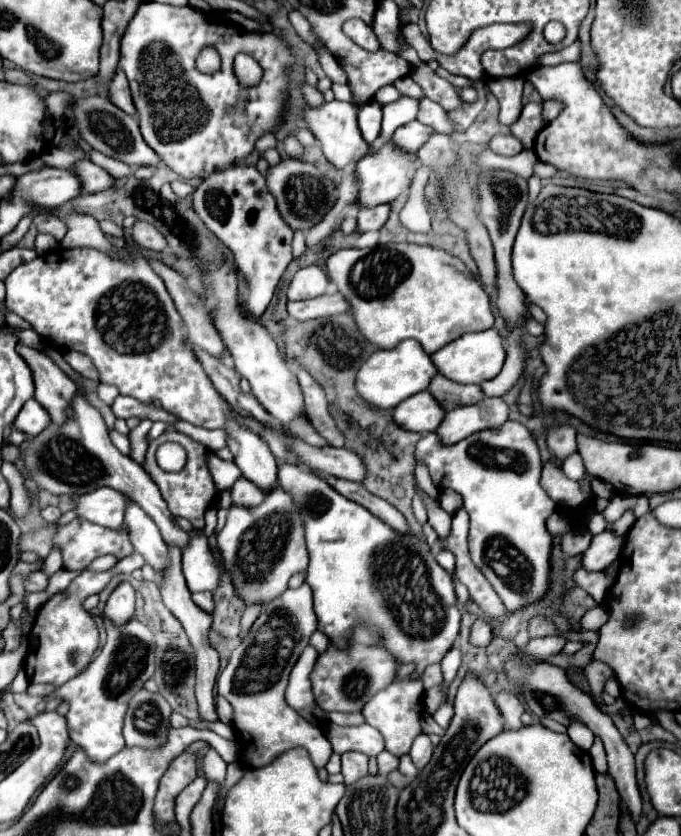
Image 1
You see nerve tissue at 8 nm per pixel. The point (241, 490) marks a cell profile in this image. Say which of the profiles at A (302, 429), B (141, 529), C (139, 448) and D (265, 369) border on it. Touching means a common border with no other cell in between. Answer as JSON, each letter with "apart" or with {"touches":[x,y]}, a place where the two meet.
{"A":"apart","B":"apart","C":"apart","D":"apart"}

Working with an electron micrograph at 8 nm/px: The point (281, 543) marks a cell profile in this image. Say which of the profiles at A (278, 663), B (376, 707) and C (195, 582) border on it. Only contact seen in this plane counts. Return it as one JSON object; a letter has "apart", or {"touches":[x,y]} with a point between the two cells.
{"A":{"touches":[275,598]},"B":"apart","C":{"touches":[221,566]}}

